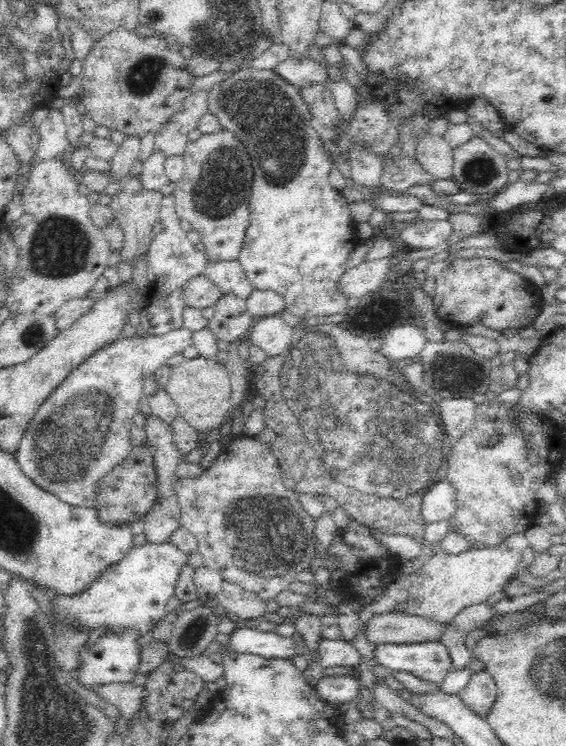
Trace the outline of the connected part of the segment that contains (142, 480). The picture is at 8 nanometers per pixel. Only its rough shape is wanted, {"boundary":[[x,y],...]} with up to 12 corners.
{"boundary":[[131,446],[96,486],[104,524],[131,524],[157,501],[153,448]]}

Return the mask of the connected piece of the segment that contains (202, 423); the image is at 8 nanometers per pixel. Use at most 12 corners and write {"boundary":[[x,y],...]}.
{"boundary":[[184,358],[164,390],[202,433],[232,415],[229,374],[215,359]]}

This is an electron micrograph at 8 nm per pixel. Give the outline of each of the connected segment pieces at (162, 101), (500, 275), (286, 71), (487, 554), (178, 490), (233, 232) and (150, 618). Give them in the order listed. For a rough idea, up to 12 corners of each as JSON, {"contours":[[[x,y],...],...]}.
{"contours":[[[120,27],[83,61],[97,126],[156,134],[195,76],[158,35]],[[492,258],[454,259],[431,297],[451,328],[533,325],[540,288]],[[290,58],[277,76],[299,88],[329,80],[328,64]],[[504,542],[424,559],[405,612],[448,625],[515,578]],[[257,436],[173,485],[203,565],[260,600],[318,555]],[[228,129],[189,141],[175,209],[238,260],[253,166]],[[134,546],[82,592],[51,600],[55,622],[133,628],[166,614],[189,554]]]}

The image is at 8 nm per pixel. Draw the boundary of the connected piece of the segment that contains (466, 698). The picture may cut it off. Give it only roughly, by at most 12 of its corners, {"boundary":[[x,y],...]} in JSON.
{"boundary":[[473,672],[458,695],[485,717],[497,697],[495,680]]}

